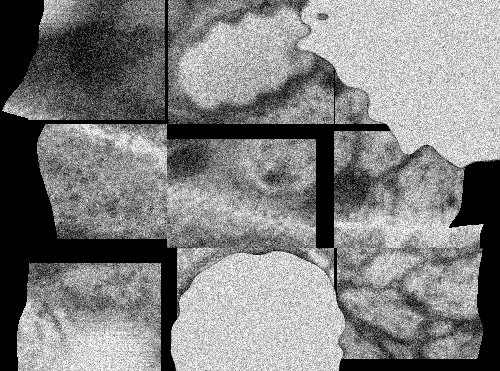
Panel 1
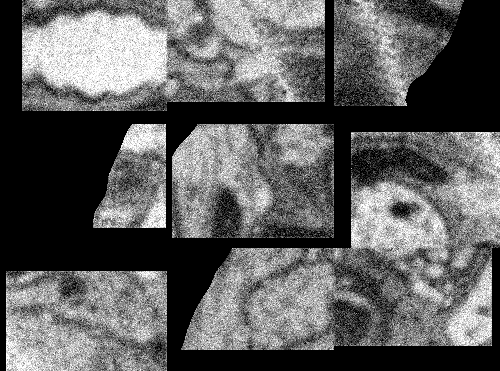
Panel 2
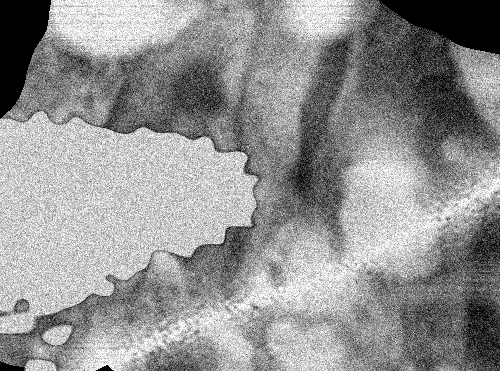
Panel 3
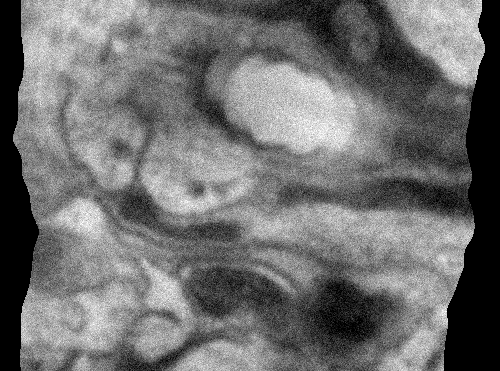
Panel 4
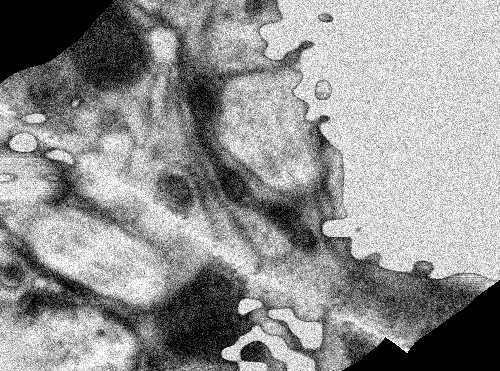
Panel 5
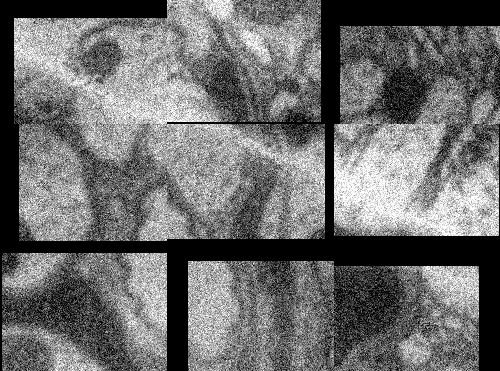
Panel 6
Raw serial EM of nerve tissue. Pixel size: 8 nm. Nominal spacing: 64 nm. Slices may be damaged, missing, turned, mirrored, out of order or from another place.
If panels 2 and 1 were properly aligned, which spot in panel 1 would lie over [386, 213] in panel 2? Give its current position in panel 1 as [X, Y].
[294, 162]

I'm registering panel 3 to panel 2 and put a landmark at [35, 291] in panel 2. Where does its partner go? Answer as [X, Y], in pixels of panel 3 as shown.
[218, 128]

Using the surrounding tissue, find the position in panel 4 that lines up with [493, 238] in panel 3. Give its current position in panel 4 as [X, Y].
[270, 3]

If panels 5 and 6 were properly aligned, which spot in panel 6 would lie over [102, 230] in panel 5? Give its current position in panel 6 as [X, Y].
[383, 130]

